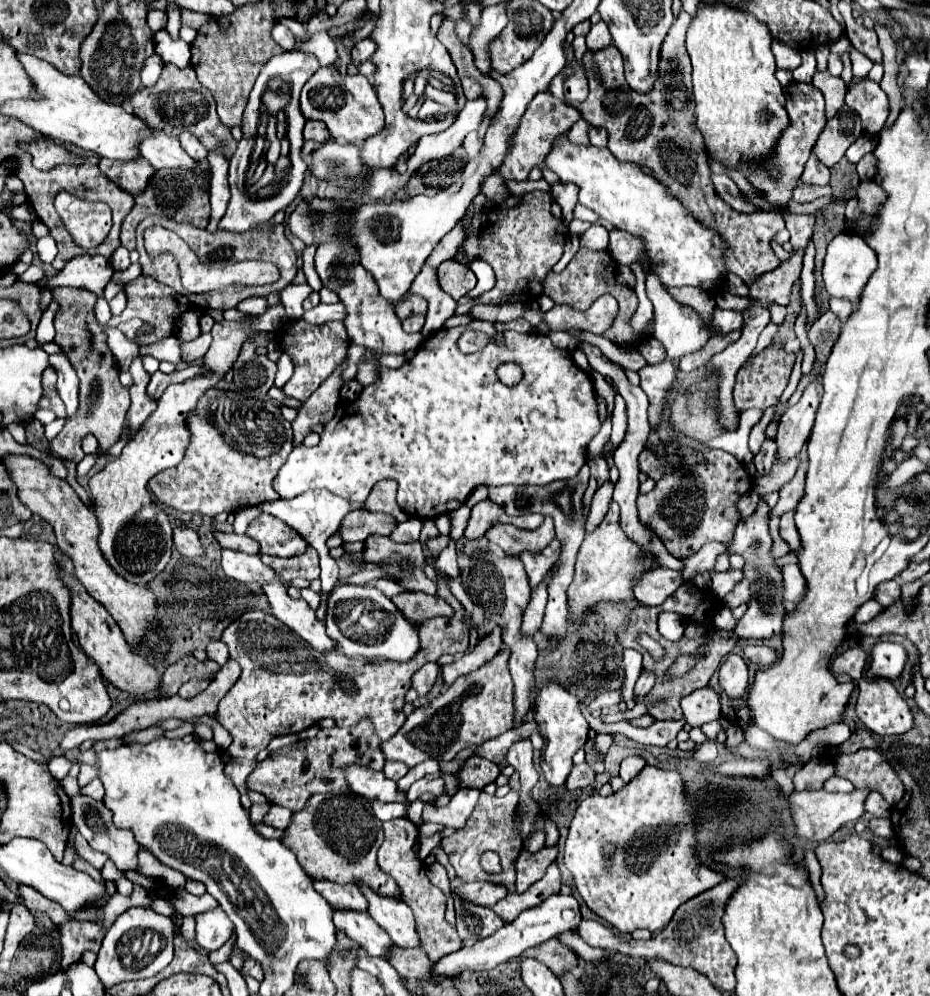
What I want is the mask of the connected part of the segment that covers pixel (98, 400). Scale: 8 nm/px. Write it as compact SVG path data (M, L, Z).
M55 287L53 299L59 303L55 311L55 343L63 349L79 375L79 409L77 417L73 417L73 421L65 421L63 431L53 441L49 441L47 449L59 459L79 463L85 457L81 451L81 439L87 433L97 437L103 451L107 451L119 439L121 425L131 401L129 391L119 383L117 357L107 347L105 329L95 321L95 295L73 287Z

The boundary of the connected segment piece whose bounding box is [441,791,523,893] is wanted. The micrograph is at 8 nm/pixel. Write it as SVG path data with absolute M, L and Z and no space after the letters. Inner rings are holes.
M481 791L479 803L475 805L465 827L461 827L459 831L455 831L453 835L449 835L441 841L441 849L447 853L451 865L455 867L457 877L461 877L461 881L465 881L465 883L469 883L469 881L505 883L509 893L515 891L513 861L517 859L517 853L523 847L523 841L517 835L517 825L513 825L513 813L515 813L515 805L505 805L503 799L499 799L495 795L487 795L485 791ZM485 851L495 851L501 857L501 873L493 875L493 873L485 873L485 869L481 869L479 859Z

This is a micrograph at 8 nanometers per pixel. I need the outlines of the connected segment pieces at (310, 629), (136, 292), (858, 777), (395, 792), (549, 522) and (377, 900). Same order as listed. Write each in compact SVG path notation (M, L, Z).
M279 581L265 583L263 593L271 603L273 615L293 629L301 639L305 639L319 653L329 653L337 649L337 643L327 635L325 623L315 617L315 611L303 599L291 599L287 595L287 587Z
M141 275L139 279L127 283L127 307L119 315L119 319L127 321L127 319L133 319L133 317L139 317L141 321L145 321L145 325L151 327L151 331L135 337L135 343L141 347L141 345L149 345L153 341L161 341L161 339L169 337L173 333L173 317L181 317L181 313L185 313L189 309L191 309L191 303L187 303L181 293L177 293L175 289L155 281L153 277Z
M859 749L851 755L841 755L835 759L837 775L849 779L857 789L869 787L883 795L883 799L893 805L903 797L903 785L887 759L875 749Z
M351 765L351 767L347 767L345 775L347 775L349 787L367 799L375 799L375 801L383 801L383 803L405 803L405 805L409 805L407 793L399 791L397 781L387 779L383 771L373 771L367 767Z
M545 517L543 525L535 531L525 531L525 529L517 529L515 525L509 523L497 523L493 529L487 531L485 535L493 545L501 547L505 555L513 555L519 557L523 551L529 553L539 553L541 549L545 549L553 537L553 519Z
M361 885L361 891L365 893L369 901L369 915L389 933L389 937L403 949L411 947L421 947L417 927L415 927L415 917L409 905L397 899L381 897L373 893L369 887Z

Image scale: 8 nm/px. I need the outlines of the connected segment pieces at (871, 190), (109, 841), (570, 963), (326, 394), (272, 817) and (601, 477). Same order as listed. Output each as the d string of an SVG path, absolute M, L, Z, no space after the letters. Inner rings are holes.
M861 181L859 189L857 189L857 199L859 199L859 211L863 215L869 215L869 213L877 213L879 205L885 201L885 191L873 183L873 181Z
M83 795L73 797L71 799L71 817L73 817L73 823L79 827L79 833L89 841L89 845L93 845L93 849L109 855L109 859L117 865L117 869L121 869L121 871L137 871L139 869L137 853L139 853L141 845L135 841L133 833L117 829L113 825L111 813L101 801L95 801L95 799L83 797Z
M549 939L539 945L539 957L555 975L563 975L579 965L579 957L571 953L559 939Z
M341 363L337 367L337 371L333 371L333 377L329 377L297 411L293 425L293 445L301 445L303 437L309 433L311 425L315 423L325 423L329 421L329 417L333 417L337 403L339 403L339 389L343 387L345 379L341 377L345 371L345 363Z
M271 805L269 813L265 815L265 825L271 825L275 829L287 829L287 825L291 825L291 817L293 817L293 813L289 809Z
M595 455L595 457L589 461L589 467L591 467L591 479L589 479L589 485L587 485L585 495L583 495L585 513L589 513L589 505L591 505L593 493L595 493L605 481L609 481L609 467L607 467L607 463L605 463L605 459L603 459L601 455Z

